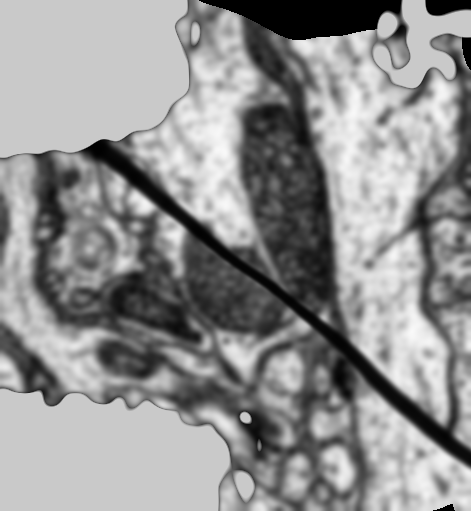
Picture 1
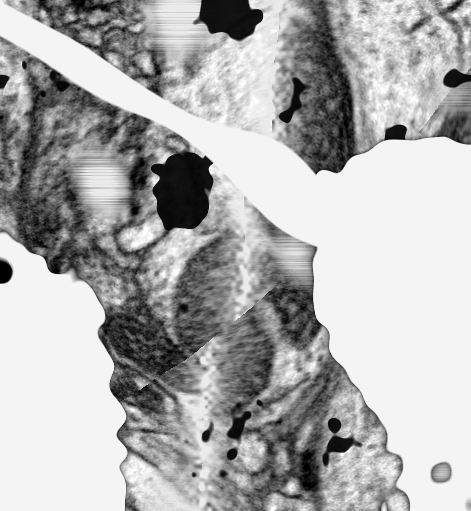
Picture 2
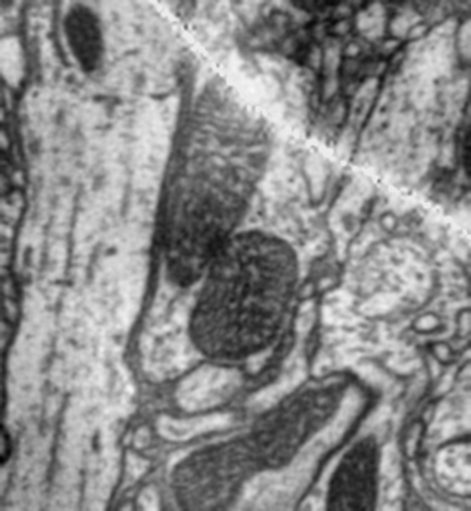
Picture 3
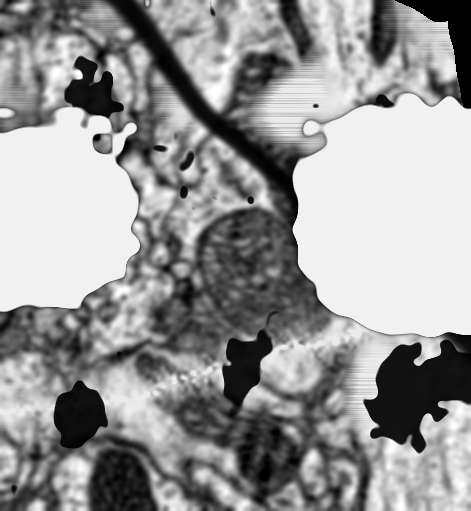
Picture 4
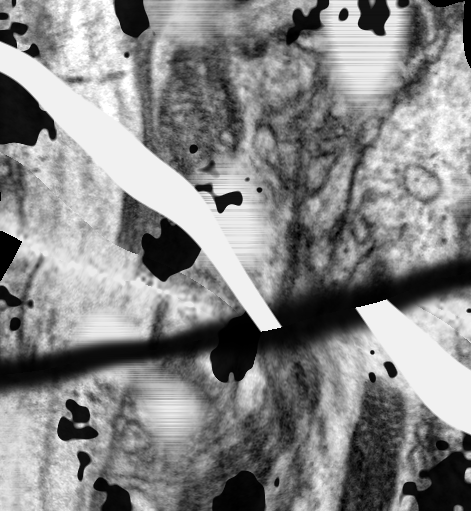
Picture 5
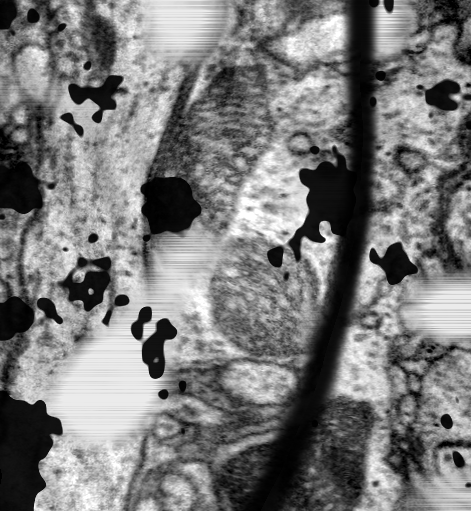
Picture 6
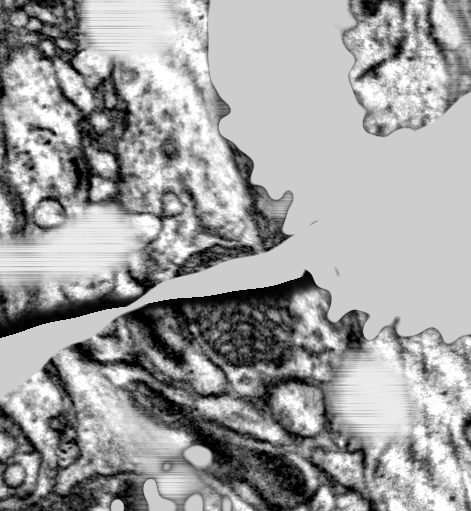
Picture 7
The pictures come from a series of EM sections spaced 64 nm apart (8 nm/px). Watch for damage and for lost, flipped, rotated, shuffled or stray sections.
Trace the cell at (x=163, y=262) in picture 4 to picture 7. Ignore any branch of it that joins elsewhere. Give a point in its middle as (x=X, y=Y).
(x=135, y=262)

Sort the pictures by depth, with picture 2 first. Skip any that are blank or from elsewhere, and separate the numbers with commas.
2, 1, 7, 4, 3, 6, 5

